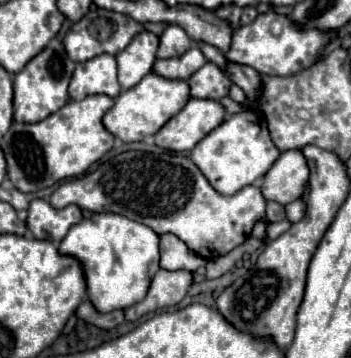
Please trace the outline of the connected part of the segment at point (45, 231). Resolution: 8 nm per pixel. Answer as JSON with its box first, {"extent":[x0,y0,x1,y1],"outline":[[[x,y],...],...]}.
{"extent":[26,198,82,244],"outline":[[[36,198],[28,208],[26,224],[28,230],[34,234],[34,238],[52,240],[58,244],[66,236],[66,232],[80,220],[82,220],[82,210],[76,204],[56,210],[48,202]]]}

